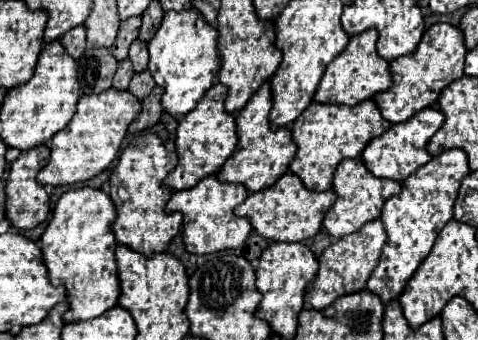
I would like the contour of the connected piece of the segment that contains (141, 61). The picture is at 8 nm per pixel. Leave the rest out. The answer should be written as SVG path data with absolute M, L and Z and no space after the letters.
M136 39L130 47L130 59L132 59L132 65L134 65L134 71L144 71L148 67L148 51L146 51L148 43L140 43L140 39Z

